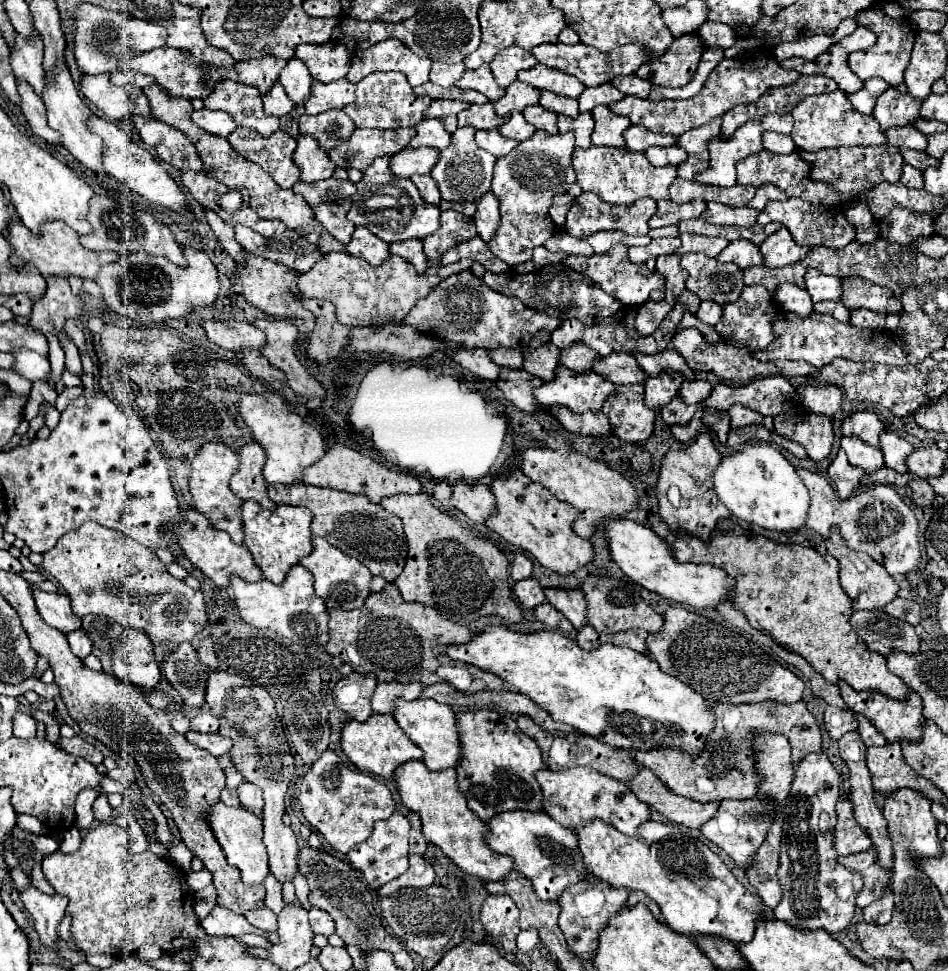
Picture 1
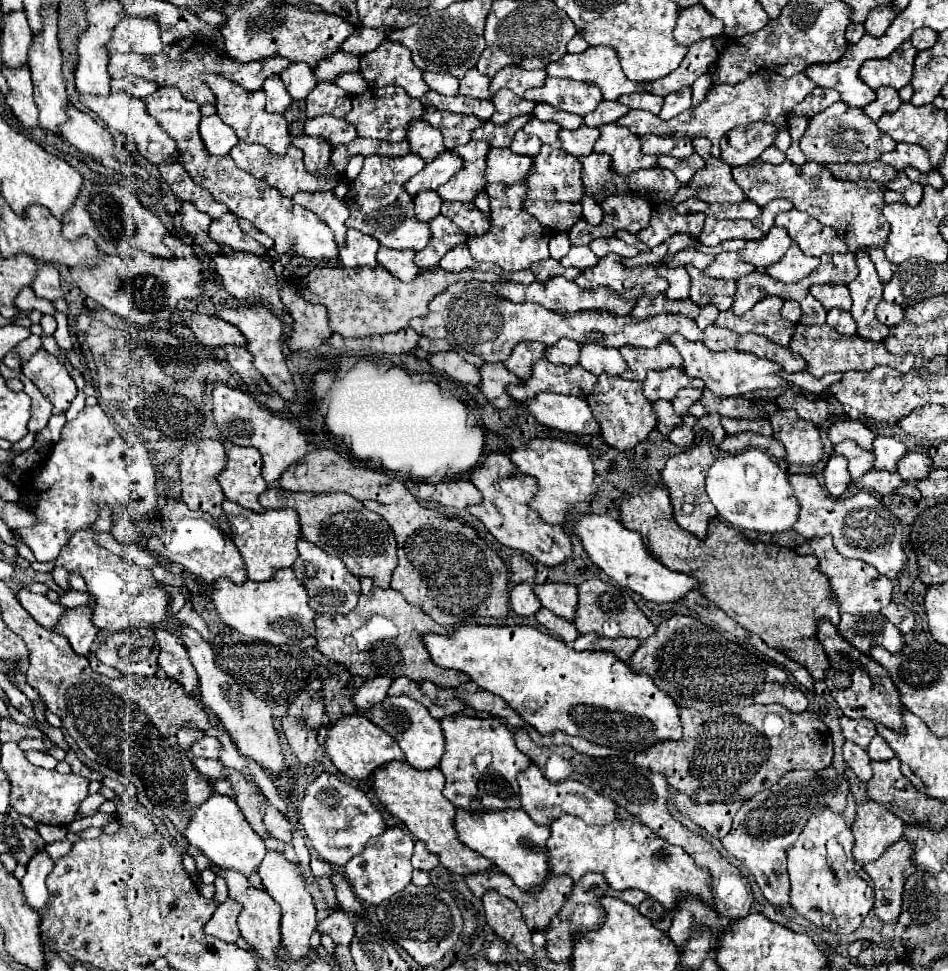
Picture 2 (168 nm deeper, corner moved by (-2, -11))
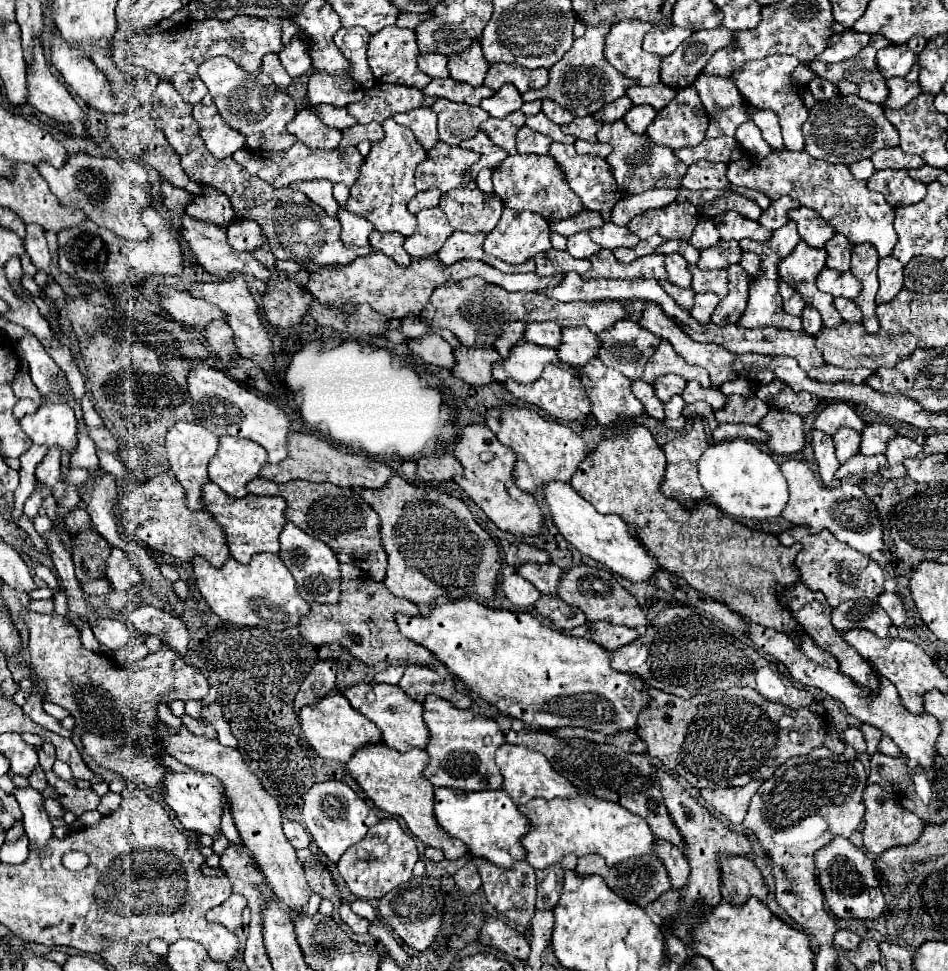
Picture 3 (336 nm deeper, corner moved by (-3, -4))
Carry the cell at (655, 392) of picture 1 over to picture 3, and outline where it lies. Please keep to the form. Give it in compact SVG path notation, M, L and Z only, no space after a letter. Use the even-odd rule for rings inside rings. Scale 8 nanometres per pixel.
M662 340L658 350L654 352L654 356L648 360L642 380L652 384L654 380L660 380L666 374L678 374L684 380L698 380L704 388L710 388L708 372L700 366L686 364L686 360L682 360L682 356L678 356L674 352L674 348L670 348L670 344L666 340Z

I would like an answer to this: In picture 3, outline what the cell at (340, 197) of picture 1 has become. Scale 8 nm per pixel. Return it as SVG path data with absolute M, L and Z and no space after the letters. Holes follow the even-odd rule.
M328 180L294 182L292 188L304 192L314 204L318 204L320 208L324 208L324 212L326 212L328 216L338 218L338 208L340 208L340 204L334 200L334 196L332 196L332 184L330 184Z

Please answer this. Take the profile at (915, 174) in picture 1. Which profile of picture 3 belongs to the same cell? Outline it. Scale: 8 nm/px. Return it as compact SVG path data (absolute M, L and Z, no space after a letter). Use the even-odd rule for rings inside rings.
M878 170L868 180L868 188L884 194L890 206L908 206L926 196L926 184L910 178L908 170Z

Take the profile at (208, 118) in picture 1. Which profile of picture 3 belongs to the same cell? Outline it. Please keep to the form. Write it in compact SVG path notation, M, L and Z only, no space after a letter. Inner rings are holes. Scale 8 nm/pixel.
M196 104L194 106L194 118L200 126L200 136L206 144L206 150L220 158L232 156L238 148L242 148L246 144L246 138L240 132L234 132L234 128L230 128L220 116L218 110L212 106L204 106L204 104Z

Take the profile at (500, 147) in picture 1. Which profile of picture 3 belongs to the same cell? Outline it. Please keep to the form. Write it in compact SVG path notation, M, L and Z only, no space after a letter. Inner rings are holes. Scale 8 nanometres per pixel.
M514 154L502 160L498 168L492 170L492 182L494 192L502 198L504 206L514 210L530 210L540 214L544 220L568 220L570 216L576 216L582 210L580 198L570 192L564 174L558 170L558 164L550 156L522 156Z

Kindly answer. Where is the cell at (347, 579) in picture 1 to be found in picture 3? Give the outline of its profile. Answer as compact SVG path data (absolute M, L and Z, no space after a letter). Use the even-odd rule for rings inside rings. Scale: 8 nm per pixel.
M288 522L280 534L280 558L284 560L284 564L288 566L288 570L292 572L292 576L296 578L296 586L300 596L306 602L320 602L320 604L338 604L340 600L340 562L334 556L334 550L328 548L324 542L308 536L306 532L302 532L298 526L294 526L292 522Z

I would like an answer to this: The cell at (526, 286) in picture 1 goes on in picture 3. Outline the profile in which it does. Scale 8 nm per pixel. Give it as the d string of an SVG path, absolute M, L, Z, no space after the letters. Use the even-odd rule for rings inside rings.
M566 272L560 284L556 284L554 288L548 288L548 290L546 290L546 296L554 298L554 300L558 300L558 302L574 302L574 300L584 300L584 302L594 302L594 300L652 300L652 302L656 302L668 316L678 318L680 322L684 322L684 324L690 326L692 330L698 330L698 332L704 330L704 326L698 324L698 322L690 316L690 312L686 312L686 310L682 310L680 306L676 306L676 302L662 290L662 286L658 284L658 280L612 280L612 278L608 278L608 280L604 280L604 278L600 278L600 280L582 280L576 272Z

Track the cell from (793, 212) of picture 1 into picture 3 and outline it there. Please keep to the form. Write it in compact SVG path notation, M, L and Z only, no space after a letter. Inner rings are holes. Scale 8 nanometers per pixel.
M794 208L788 212L788 218L798 224L800 238L812 248L822 248L834 236L834 228L810 208Z

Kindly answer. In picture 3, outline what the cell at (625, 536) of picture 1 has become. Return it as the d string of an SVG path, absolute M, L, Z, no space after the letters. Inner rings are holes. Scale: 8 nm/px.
M548 482L542 488L542 492L544 492L546 504L550 506L552 520L558 526L560 534L572 546L576 546L584 556L594 558L596 562L604 564L606 568L610 568L612 572L616 572L618 576L622 576L630 582L648 582L662 570L658 560L652 560L652 556L648 556L648 552L644 552L642 544L630 536L628 524L620 516L596 512L594 506L588 500L584 500L566 482Z

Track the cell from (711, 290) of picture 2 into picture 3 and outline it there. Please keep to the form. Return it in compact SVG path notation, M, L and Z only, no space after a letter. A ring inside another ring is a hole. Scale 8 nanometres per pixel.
M688 264L688 270L692 272L692 290L696 294L704 294L704 292L714 292L718 298L724 298L728 292L728 276L726 270L710 270L704 272L698 266Z

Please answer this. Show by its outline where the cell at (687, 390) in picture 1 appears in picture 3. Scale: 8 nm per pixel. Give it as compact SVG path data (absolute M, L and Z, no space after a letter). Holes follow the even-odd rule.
M666 374L664 378L660 378L660 380L654 384L654 388L656 388L658 398L660 398L662 402L666 402L666 400L670 400L672 396L682 394L682 388L686 388L686 380L680 378L680 376L676 376L676 374Z

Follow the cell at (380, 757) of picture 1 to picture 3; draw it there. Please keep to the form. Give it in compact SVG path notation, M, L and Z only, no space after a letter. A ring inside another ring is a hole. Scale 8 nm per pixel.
M332 694L318 700L318 704L304 706L298 720L304 736L316 752L322 758L338 760L342 764L346 764L354 756L356 748L364 748L368 744L382 744L382 732L378 732L378 726L366 720L366 716L362 716L358 710L354 710L342 694Z

